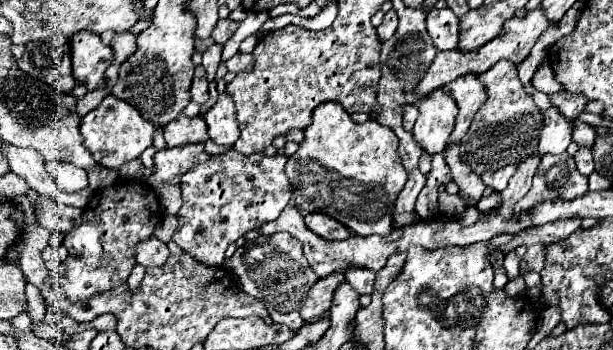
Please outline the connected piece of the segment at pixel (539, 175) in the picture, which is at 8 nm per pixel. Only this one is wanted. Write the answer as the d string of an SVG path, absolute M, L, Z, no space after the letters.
M565 151L561 155L543 155L535 173L531 191L517 201L515 213L529 211L543 199L573 199L587 193L587 177L575 167L573 157Z

